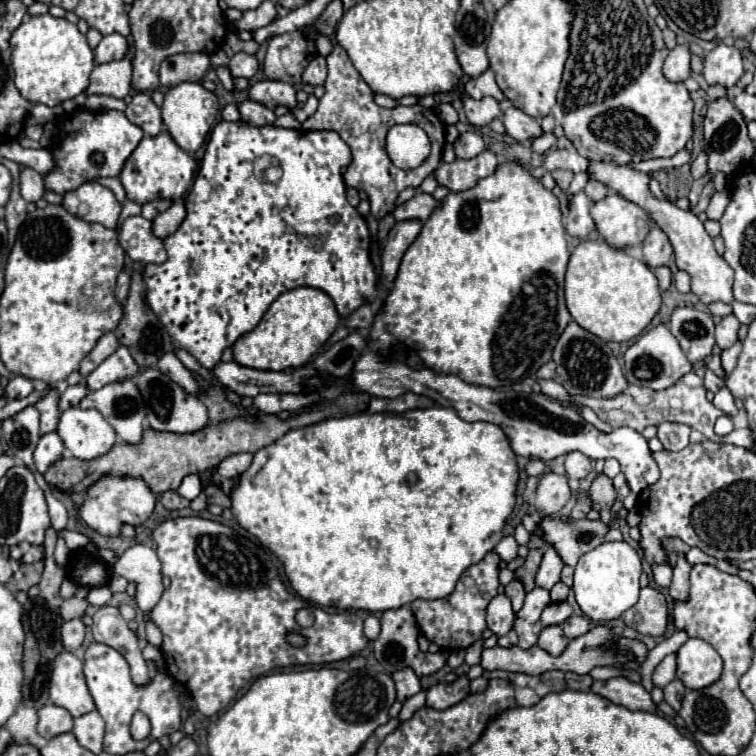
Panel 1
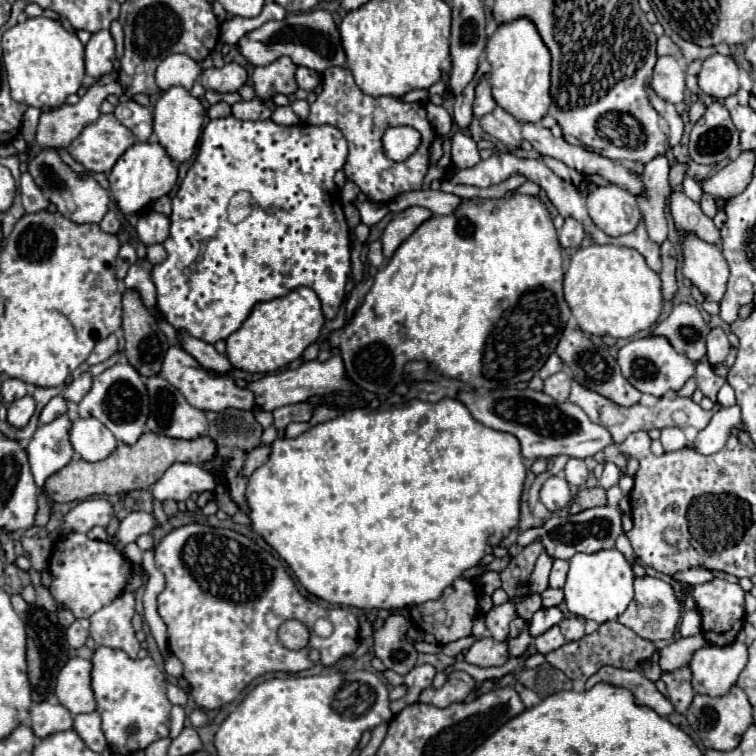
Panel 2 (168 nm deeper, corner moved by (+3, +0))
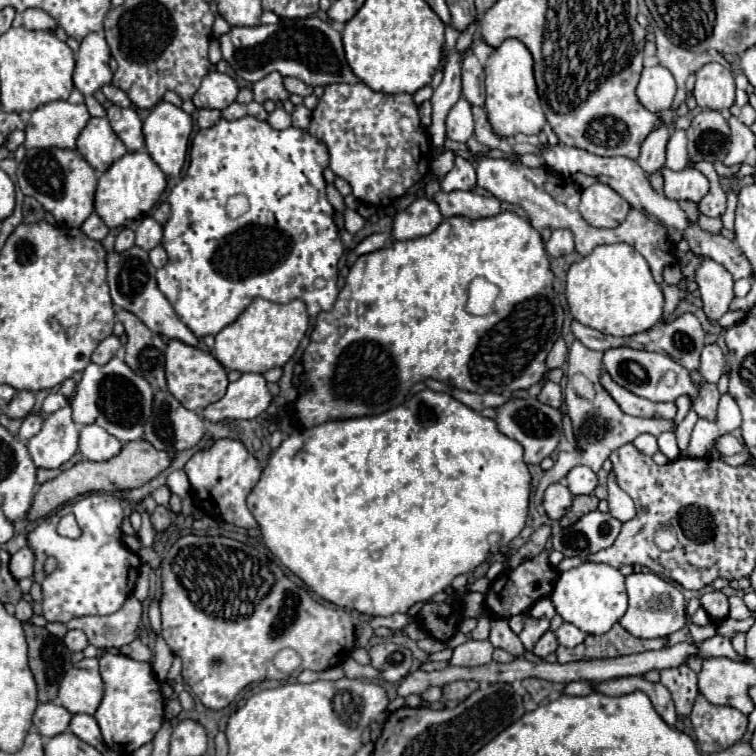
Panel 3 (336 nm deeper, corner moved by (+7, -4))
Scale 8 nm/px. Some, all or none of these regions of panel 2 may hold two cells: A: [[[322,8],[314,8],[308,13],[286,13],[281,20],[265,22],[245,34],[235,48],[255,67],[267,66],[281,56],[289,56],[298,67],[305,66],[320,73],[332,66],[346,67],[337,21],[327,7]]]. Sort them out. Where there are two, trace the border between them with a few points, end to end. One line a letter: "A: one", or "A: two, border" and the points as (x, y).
A: one

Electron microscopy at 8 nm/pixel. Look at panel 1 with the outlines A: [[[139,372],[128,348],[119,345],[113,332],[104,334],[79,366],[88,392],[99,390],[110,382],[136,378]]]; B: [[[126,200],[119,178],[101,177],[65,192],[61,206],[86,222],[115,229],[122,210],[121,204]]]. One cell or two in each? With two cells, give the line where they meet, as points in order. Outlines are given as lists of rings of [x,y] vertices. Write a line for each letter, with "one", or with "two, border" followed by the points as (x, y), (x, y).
A: two, border (119, 345), (102, 361), (84, 377)
B: two, border (94, 181), (107, 187), (121, 203)

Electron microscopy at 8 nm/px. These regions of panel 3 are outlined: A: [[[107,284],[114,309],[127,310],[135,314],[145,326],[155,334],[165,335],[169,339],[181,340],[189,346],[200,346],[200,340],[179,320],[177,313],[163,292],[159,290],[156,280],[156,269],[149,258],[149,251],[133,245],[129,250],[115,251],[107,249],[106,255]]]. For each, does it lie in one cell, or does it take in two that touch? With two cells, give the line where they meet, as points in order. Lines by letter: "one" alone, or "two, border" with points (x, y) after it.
A: one

